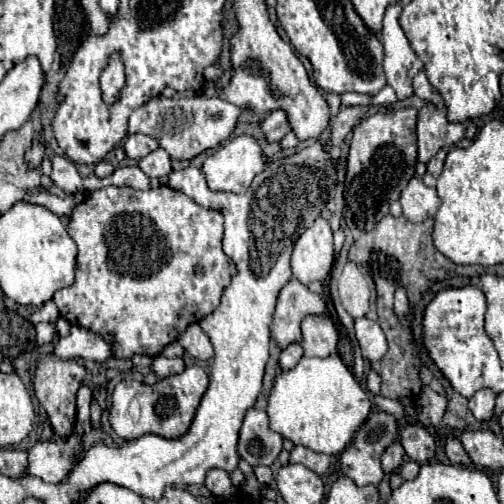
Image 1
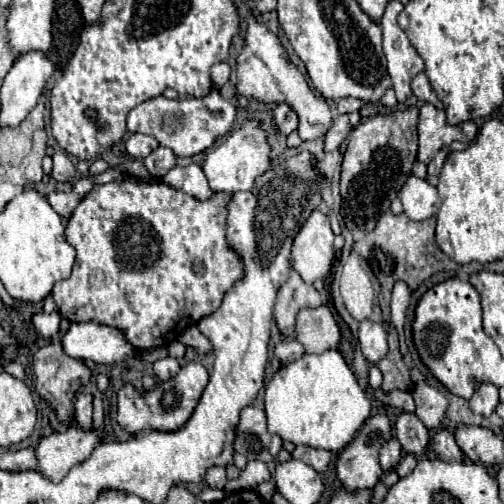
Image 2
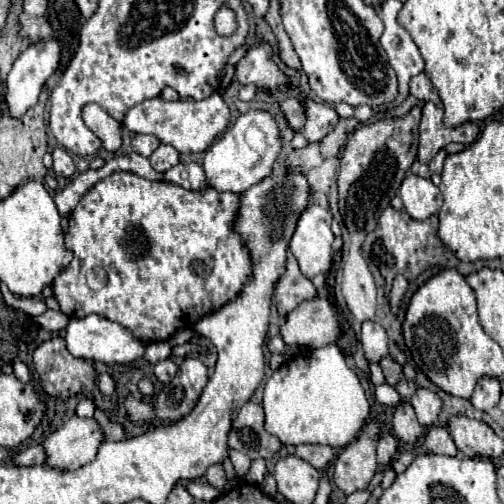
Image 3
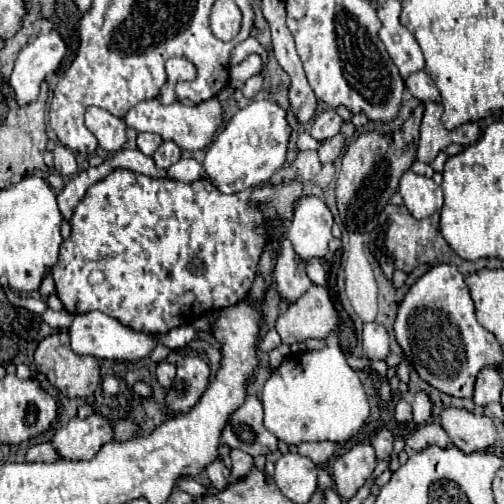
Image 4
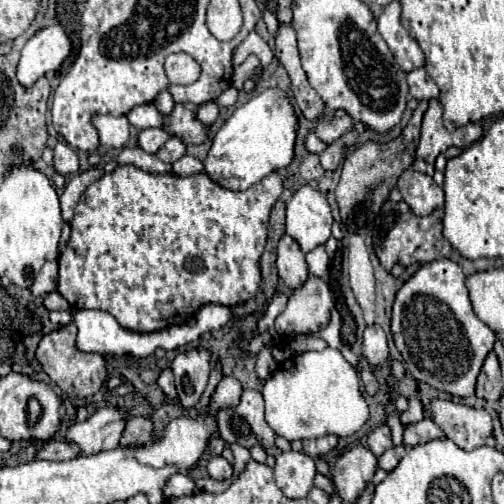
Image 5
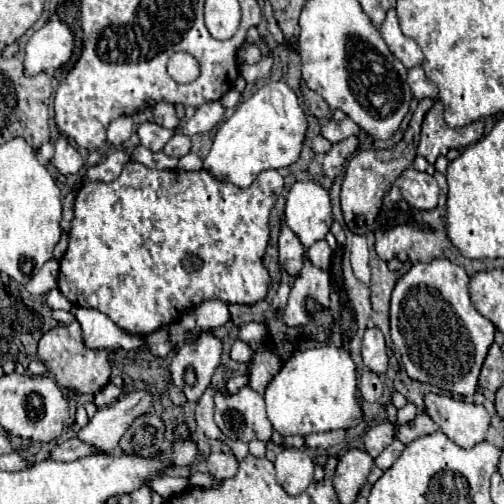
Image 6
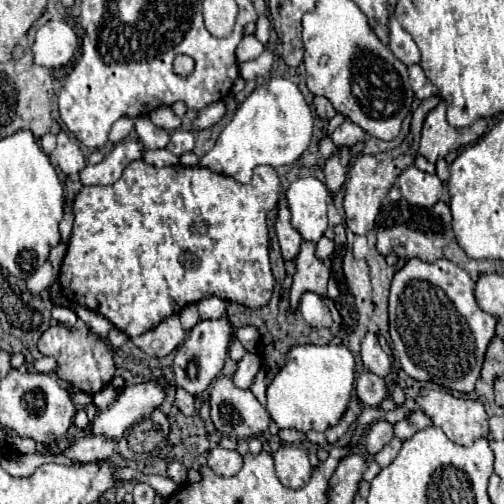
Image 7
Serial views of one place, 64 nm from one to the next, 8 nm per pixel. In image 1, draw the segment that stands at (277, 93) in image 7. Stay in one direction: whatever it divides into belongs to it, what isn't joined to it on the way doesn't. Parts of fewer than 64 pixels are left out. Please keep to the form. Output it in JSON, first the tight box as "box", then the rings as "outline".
{"box":[202,134,264,194],"outline":[[[242,134],[210,152],[202,166],[202,174],[208,188],[242,194],[248,190],[252,178],[264,170],[264,166],[264,156],[256,140]]]}

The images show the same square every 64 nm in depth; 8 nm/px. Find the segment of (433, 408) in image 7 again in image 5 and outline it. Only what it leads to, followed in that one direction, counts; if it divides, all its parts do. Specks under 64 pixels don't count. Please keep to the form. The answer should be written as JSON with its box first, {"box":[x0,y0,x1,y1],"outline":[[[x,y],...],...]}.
{"box":[432,400,492,450],"outline":[[[434,400],[432,420],[462,450],[484,446],[492,436],[492,418],[486,410],[468,408],[450,400]]]}

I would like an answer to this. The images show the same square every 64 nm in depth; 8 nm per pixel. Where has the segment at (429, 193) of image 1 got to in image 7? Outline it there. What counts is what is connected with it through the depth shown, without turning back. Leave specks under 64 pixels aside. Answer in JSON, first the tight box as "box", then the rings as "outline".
{"box":[396,166,442,208],"outline":[[[416,166],[406,168],[398,178],[396,186],[400,188],[402,196],[420,208],[432,208],[442,196],[442,182],[438,176],[418,170]]]}

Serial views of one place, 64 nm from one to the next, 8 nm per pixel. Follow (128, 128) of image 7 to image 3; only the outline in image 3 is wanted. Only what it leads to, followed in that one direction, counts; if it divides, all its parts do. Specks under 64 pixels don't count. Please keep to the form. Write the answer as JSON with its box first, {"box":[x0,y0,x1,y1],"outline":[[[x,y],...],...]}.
{"box":[82,104,122,152],"outline":[[[96,104],[84,106],[82,118],[84,118],[86,126],[92,128],[92,132],[96,132],[96,136],[100,136],[100,140],[108,152],[116,152],[120,148],[122,126],[116,124],[116,120],[112,120],[100,106],[96,106]]]}

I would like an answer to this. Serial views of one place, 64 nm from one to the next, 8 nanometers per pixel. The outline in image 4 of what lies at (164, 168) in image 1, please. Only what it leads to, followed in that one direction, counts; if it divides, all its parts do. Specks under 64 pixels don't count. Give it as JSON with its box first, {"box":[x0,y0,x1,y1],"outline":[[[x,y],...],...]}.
{"box":[152,142,180,168],"outline":[[[162,142],[160,148],[152,154],[152,160],[158,168],[170,168],[180,160],[180,148],[172,142]]]}

